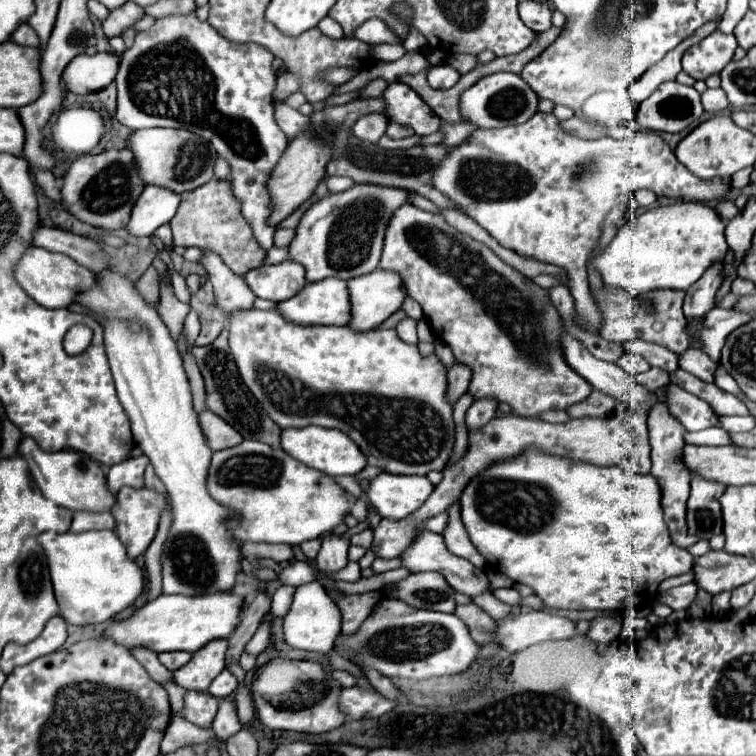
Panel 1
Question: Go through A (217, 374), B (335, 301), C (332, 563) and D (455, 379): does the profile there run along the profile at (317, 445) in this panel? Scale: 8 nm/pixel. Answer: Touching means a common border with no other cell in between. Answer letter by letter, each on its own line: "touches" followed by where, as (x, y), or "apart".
A: touches (280, 437)
B: apart
C: apart
D: apart

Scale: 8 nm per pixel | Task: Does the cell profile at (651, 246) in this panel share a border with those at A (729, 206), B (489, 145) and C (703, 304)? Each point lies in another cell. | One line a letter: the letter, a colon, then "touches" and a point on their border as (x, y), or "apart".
A: touches (720, 216)
B: touches (691, 201)
C: touches (702, 274)

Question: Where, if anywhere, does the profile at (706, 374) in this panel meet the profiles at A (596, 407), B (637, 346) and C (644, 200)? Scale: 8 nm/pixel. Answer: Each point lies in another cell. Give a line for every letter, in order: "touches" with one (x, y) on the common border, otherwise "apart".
A: apart
B: touches (678, 361)
C: apart

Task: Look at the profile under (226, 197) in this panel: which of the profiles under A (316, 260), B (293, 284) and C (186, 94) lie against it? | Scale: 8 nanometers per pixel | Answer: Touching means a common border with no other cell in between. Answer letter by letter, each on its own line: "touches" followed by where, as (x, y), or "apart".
A: apart
B: touches (252, 269)
C: touches (245, 217)

